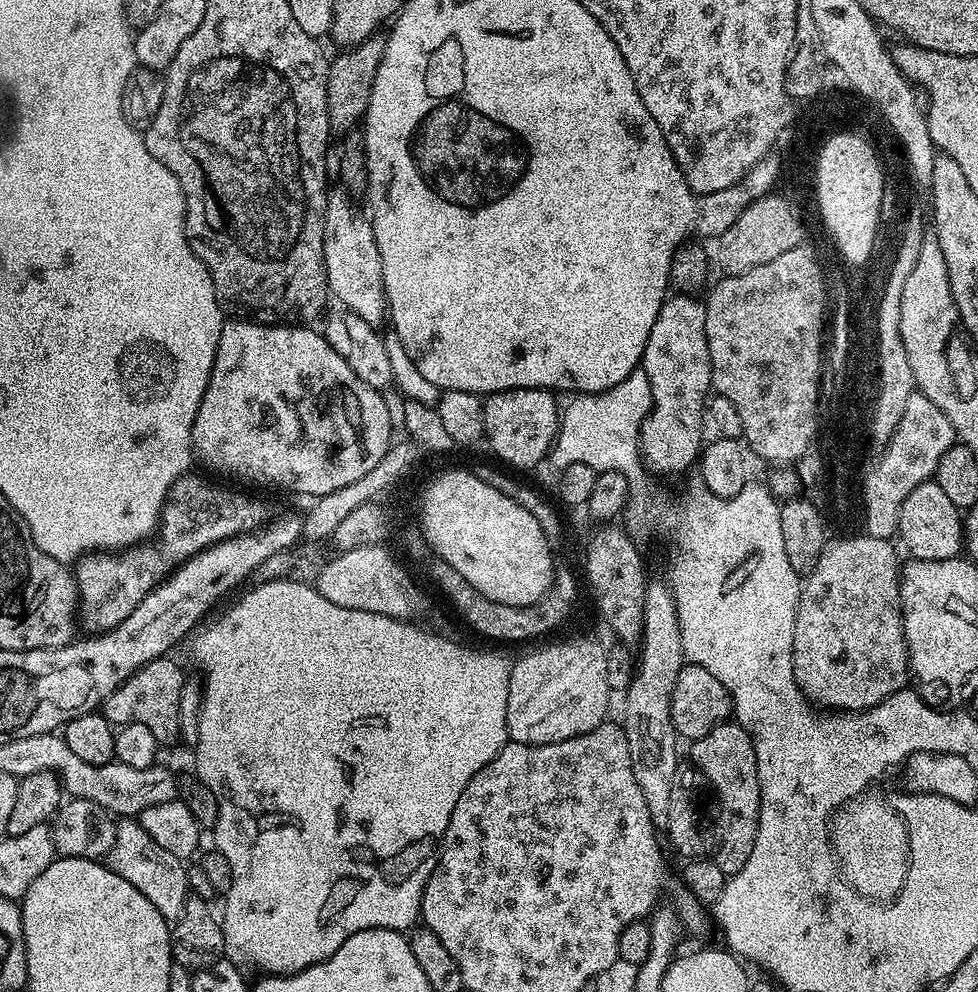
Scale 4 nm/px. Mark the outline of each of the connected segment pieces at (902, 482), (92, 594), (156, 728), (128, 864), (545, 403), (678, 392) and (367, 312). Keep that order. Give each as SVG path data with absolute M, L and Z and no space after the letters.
M918 390L906 402L906 410L894 432L896 439L888 449L888 455L883 456L862 476L864 528L868 531L865 533L874 540L892 540L897 535L902 502L906 502L910 490L929 483L935 477L942 454L946 454L954 443L952 427L950 422L946 422L946 414L942 414L942 410L938 410L938 406L934 406L934 402L930 402L930 398Z
M176 480L160 512L156 544L141 542L123 550L86 552L75 561L79 627L83 631L85 628L88 634L117 628L134 614L134 606L138 606L146 594L154 591L157 584L185 560L212 544L263 528L269 520L264 508L252 500L245 500L245 495L224 492L209 484L201 484L199 480Z
M161 658L142 666L110 698L106 698L102 705L103 719L113 725L137 724L146 726L154 734L154 738L161 746L177 743L179 734L179 698L186 679L186 673L172 661L172 658Z
M124 818L116 825L117 837L114 846L109 850L106 863L114 874L126 878L130 886L134 886L140 896L150 898L161 916L169 922L174 922L184 913L184 904L187 902L190 889L188 874L185 865L174 854L169 854L146 834L140 825L139 819Z
M509 388L506 392L485 395L484 436L493 454L516 468L535 469L541 463L539 460L551 453L560 431L562 412L559 407L556 409L556 400L553 393L543 388Z
M672 294L665 299L650 338L646 338L642 370L650 382L652 409L640 424L640 459L660 476L680 476L697 463L706 437L706 401L713 391L710 346L706 342L706 310L703 303L688 294Z
M336 186L329 191L326 210L324 211L324 265L328 290L333 297L341 300L343 307L349 312L358 314L362 322L370 322L373 326L385 323L390 312L390 301L386 298L384 279L382 278L382 254L378 254L378 242L374 238L372 221L356 209L357 201L353 199L347 188Z

